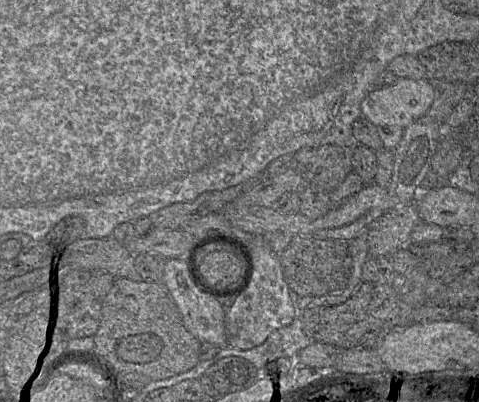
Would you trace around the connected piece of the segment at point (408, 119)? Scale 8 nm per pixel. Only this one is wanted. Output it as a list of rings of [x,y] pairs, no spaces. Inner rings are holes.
[[[398,78],[392,85],[374,89],[361,103],[362,117],[376,127],[398,126],[405,129],[428,113],[434,100],[434,85],[430,79]]]

